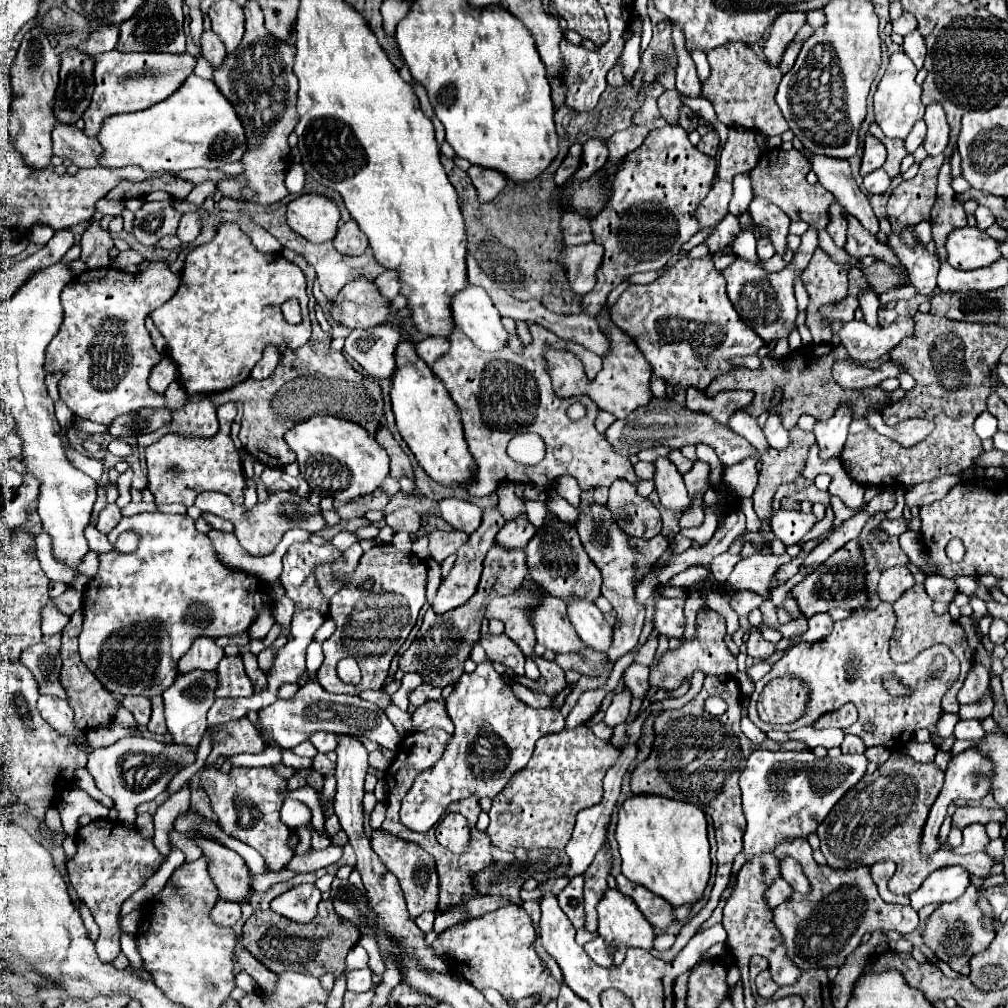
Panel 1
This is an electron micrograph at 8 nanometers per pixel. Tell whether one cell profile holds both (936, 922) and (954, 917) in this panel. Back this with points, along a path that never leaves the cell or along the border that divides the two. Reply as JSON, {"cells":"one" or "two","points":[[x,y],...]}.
{"cells":"one","points":[[945,916]]}

